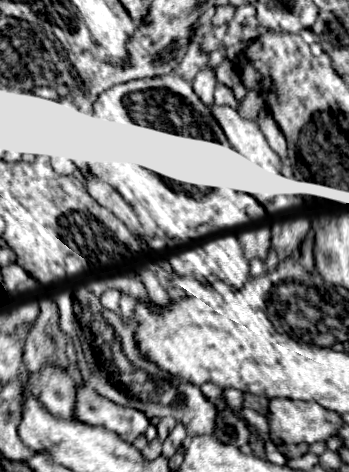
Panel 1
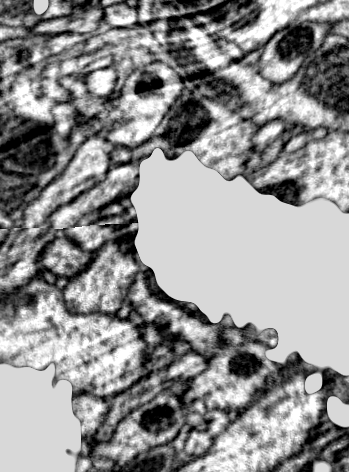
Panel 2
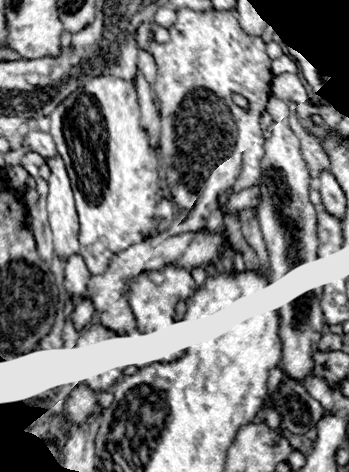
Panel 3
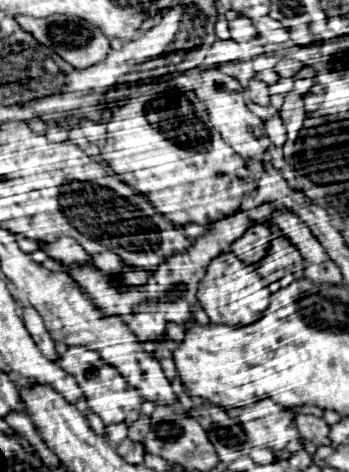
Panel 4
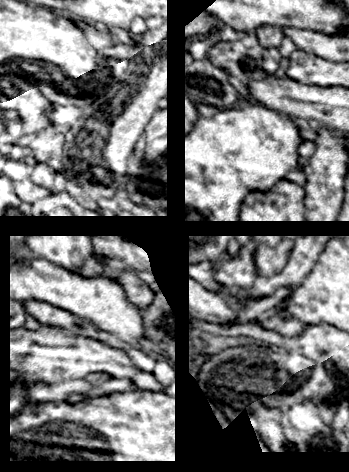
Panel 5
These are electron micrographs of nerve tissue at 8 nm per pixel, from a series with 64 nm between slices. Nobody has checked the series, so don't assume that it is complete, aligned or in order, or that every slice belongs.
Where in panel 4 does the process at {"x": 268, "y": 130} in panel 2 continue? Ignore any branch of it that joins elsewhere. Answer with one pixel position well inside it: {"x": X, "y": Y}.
{"x": 96, "y": 134}

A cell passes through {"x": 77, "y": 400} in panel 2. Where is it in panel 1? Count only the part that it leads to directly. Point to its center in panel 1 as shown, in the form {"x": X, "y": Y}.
{"x": 295, "y": 421}

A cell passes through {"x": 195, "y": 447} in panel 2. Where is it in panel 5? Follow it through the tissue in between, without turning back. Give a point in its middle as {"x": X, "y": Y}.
{"x": 267, "y": 36}

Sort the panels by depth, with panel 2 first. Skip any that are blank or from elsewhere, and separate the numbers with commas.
2, 4, 5, 3, 1

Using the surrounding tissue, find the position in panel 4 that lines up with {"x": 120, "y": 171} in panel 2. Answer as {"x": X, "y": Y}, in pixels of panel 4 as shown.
{"x": 245, "y": 174}

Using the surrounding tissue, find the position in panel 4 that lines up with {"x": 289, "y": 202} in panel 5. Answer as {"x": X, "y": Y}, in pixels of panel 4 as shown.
{"x": 212, "y": 294}

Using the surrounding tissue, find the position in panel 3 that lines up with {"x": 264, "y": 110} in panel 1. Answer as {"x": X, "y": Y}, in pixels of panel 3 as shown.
{"x": 37, "y": 213}

